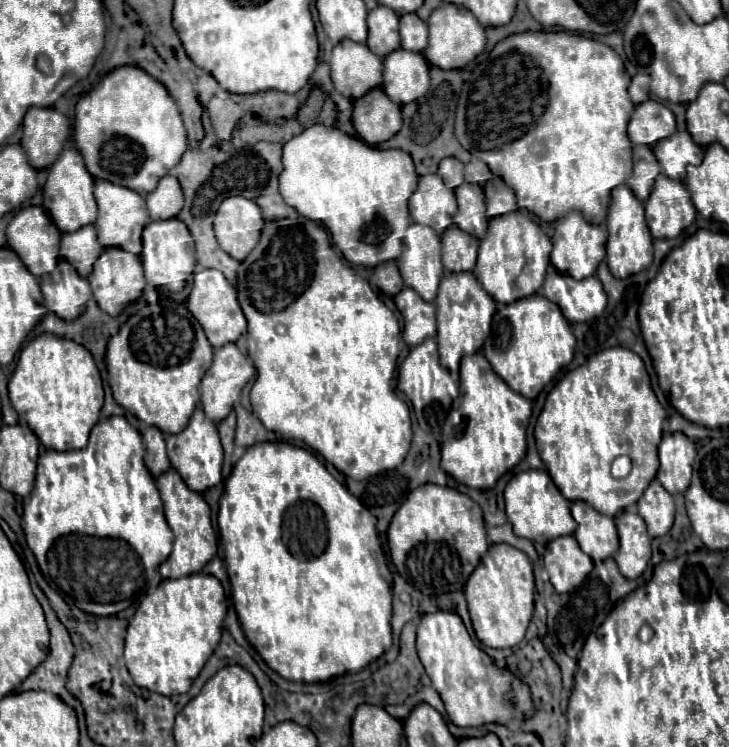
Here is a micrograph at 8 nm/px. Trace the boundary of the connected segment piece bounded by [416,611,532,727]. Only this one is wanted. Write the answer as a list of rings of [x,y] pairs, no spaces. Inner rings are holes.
[[[434,611],[422,615],[416,631],[416,649],[454,725],[480,727],[492,721],[510,723],[532,717],[528,685],[494,665],[494,661],[472,641],[458,613]]]

